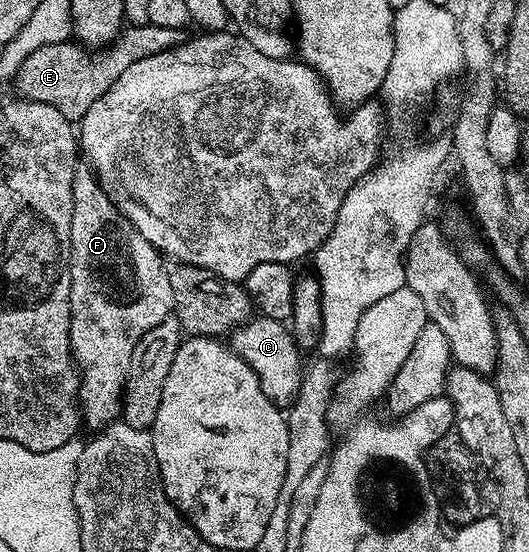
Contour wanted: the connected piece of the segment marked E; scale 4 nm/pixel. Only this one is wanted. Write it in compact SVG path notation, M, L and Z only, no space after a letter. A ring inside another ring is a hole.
M146 23L143 27L130 25L119 30L115 39L97 49L87 50L74 41L40 45L40 49L36 49L36 53L28 53L24 65L20 65L16 76L17 94L23 99L40 101L60 109L68 120L80 121L84 113L88 113L88 109L92 109L92 105L96 105L96 101L112 89L112 81L116 81L128 65L136 65L136 61L144 61L144 57L161 51L171 51L183 38L179 29L164 29L160 25Z

